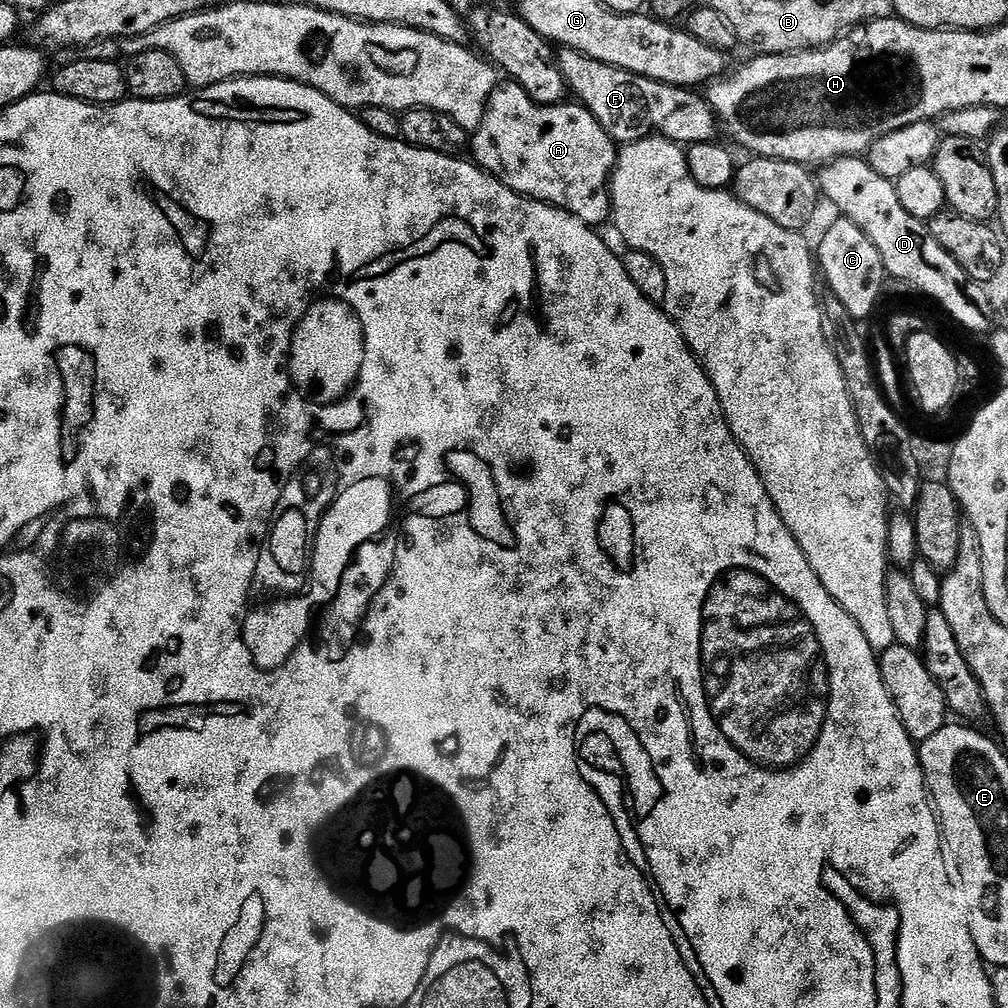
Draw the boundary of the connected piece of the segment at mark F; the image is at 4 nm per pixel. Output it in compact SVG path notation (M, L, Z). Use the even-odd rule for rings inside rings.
M561 47L558 52L564 81L573 93L577 92L579 103L598 118L598 122L617 145L623 146L648 137L664 137L681 146L707 144L718 132L716 113L707 99L688 86L663 84L636 73L627 72L596 61L576 49Z

